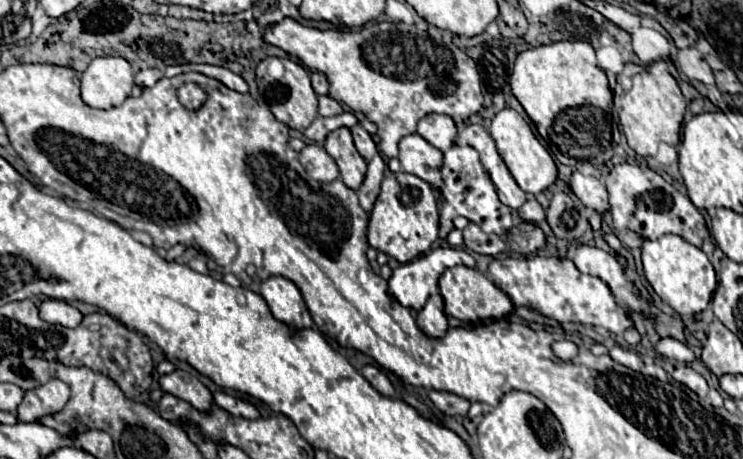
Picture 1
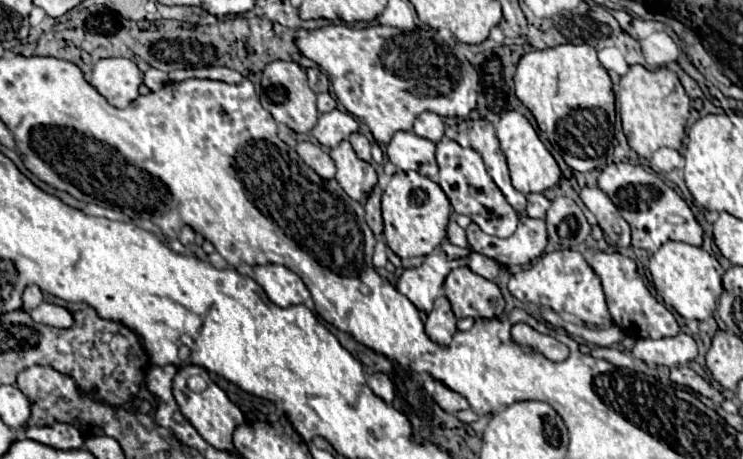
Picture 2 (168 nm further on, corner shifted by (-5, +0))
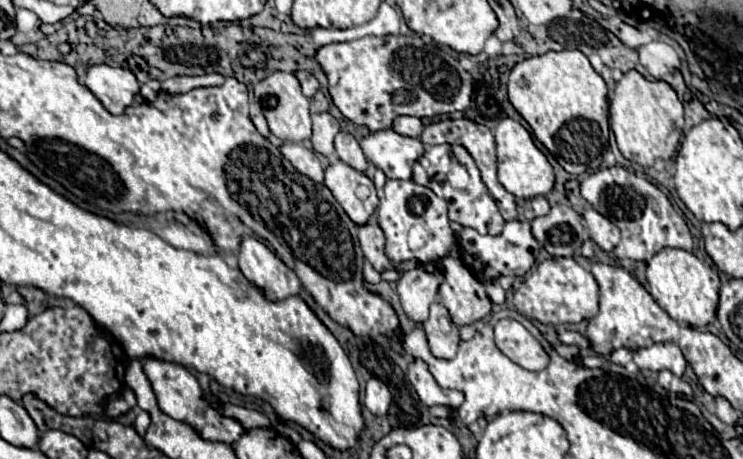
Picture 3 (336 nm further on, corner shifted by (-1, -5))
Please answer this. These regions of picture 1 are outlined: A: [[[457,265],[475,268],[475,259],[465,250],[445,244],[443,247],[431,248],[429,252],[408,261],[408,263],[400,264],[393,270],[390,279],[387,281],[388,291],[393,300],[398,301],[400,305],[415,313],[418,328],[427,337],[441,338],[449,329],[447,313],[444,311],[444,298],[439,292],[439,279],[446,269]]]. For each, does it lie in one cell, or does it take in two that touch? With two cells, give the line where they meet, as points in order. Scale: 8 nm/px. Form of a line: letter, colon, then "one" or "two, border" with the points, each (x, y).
A: two, border (439, 293), (434, 293), (416, 313)

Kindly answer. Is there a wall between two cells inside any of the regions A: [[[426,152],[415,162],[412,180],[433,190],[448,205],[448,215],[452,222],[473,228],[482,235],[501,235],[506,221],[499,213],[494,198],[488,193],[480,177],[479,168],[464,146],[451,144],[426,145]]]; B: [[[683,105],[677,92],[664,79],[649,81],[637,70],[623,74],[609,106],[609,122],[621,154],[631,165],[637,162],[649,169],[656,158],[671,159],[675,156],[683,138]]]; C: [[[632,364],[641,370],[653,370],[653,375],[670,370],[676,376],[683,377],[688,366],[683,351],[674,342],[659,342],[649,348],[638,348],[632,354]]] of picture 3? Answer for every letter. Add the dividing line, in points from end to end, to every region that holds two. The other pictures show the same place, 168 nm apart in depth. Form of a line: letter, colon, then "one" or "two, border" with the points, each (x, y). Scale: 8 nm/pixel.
A: one
B: one
C: one

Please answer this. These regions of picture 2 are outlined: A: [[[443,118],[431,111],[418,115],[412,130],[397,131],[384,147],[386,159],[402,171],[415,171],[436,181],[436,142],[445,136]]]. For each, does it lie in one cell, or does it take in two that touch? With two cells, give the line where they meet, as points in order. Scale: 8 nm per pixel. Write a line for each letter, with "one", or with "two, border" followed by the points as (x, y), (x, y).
A: two, border (411, 132), (428, 138), (435, 143)

